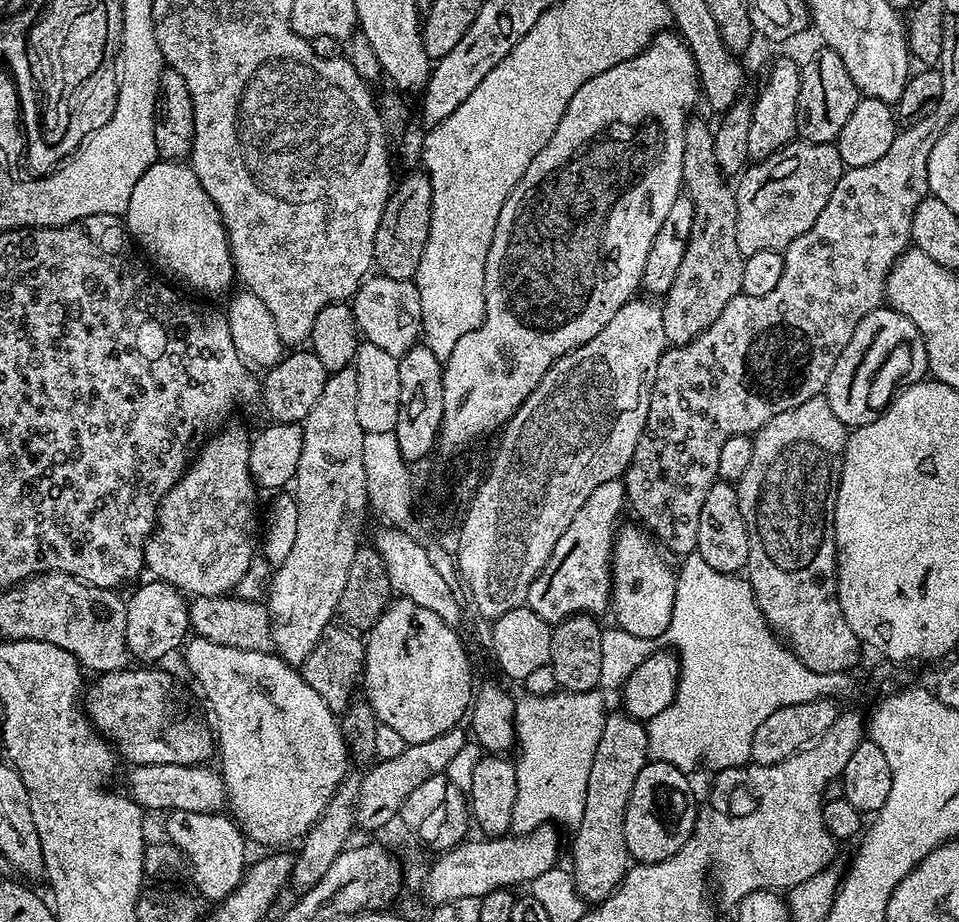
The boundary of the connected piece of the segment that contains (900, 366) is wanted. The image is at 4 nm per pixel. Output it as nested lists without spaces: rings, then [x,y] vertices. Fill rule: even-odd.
[[[881,306],[866,314],[866,318],[858,322],[854,334],[850,334],[850,342],[846,342],[846,350],[838,354],[838,362],[834,362],[834,370],[830,370],[828,384],[823,390],[823,395],[827,396],[830,402],[830,410],[834,410],[834,418],[838,418],[838,422],[842,422],[849,430],[874,422],[874,418],[878,418],[892,403],[893,396],[901,387],[900,379],[911,370],[912,363],[920,366],[928,363],[924,340],[920,337],[920,331],[914,326],[914,322],[910,322],[910,318],[906,318],[891,306]]]

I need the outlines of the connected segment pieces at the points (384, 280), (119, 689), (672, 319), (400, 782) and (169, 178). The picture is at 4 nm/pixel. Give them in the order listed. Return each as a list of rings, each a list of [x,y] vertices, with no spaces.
[[[372,274],[350,301],[357,329],[365,341],[394,357],[405,356],[422,336],[422,302],[412,280]]]
[[[129,666],[118,672],[101,672],[96,680],[87,685],[82,692],[82,707],[93,728],[105,737],[121,757],[129,760],[129,765],[138,764],[190,764],[204,766],[217,755],[217,741],[214,732],[196,716],[187,716],[176,708],[172,701],[172,676],[159,672],[156,666]]]
[[[697,118],[689,119],[686,130],[684,131],[684,183],[687,196],[693,200],[693,205],[696,207],[696,219],[698,223],[695,225],[693,232],[690,234],[689,244],[686,246],[685,257],[682,258],[682,264],[678,269],[677,277],[674,278],[674,284],[670,287],[667,295],[663,297],[660,313],[662,314],[662,326],[664,333],[668,339],[668,344],[672,346],[683,346],[691,342],[695,336],[700,336],[714,322],[714,318],[718,318],[718,314],[722,314],[722,310],[726,310],[726,306],[735,296],[741,295],[740,287],[742,286],[742,266],[744,265],[745,256],[738,250],[738,230],[736,229],[736,194],[731,187],[724,188],[726,177],[720,171],[718,166],[718,158],[714,152],[714,132],[704,120],[696,120]]]
[[[457,726],[451,728],[450,730],[446,730],[446,734],[438,734],[438,738],[430,738],[430,742],[418,742],[417,744],[409,744],[402,750],[402,754],[396,755],[394,758],[386,758],[385,760],[377,759],[375,763],[371,765],[372,769],[369,770],[368,773],[365,774],[364,777],[359,777],[358,783],[360,785],[360,789],[358,790],[358,798],[356,799],[356,807],[354,809],[354,820],[357,825],[360,824],[364,828],[384,828],[387,826],[391,820],[395,821],[397,817],[400,815],[400,811],[402,810],[402,806],[406,802],[406,798],[410,798],[410,794],[417,788],[417,786],[422,786],[422,782],[426,782],[426,778],[434,778],[435,776],[443,776],[449,766],[450,762],[457,756],[458,752],[462,750],[464,744],[466,743],[466,737],[464,737],[463,727]]]
[[[175,160],[152,163],[142,178],[138,178],[122,220],[136,232],[166,272],[178,278],[184,286],[200,288],[201,296],[218,293],[220,276],[233,271],[228,235],[218,206],[214,206],[210,194],[202,190],[202,182],[198,182],[187,163]]]

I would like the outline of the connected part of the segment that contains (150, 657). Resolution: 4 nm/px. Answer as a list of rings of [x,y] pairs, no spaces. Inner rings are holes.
[[[149,579],[149,584],[144,584],[132,596],[132,601],[127,601],[126,607],[126,642],[129,653],[136,656],[140,662],[160,662],[163,656],[168,656],[172,651],[179,649],[189,635],[188,606],[189,601],[185,593],[168,584],[165,580]]]

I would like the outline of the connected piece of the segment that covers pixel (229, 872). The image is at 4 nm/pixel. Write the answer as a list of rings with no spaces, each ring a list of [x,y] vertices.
[[[220,812],[167,813],[170,843],[179,849],[181,857],[192,867],[192,880],[196,888],[208,900],[219,902],[239,888],[244,879],[244,844],[246,837],[240,825],[231,815]]]

